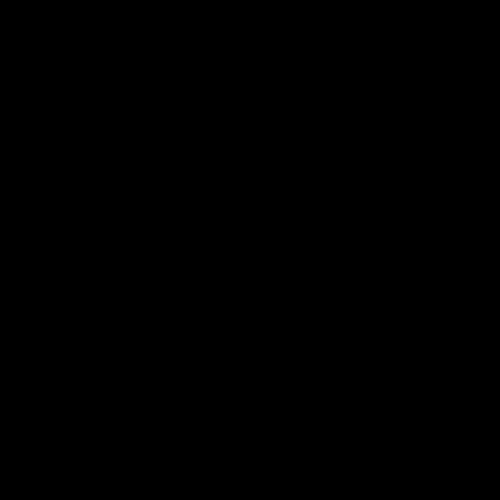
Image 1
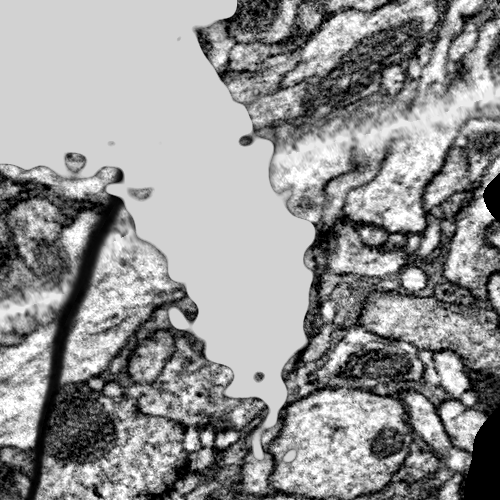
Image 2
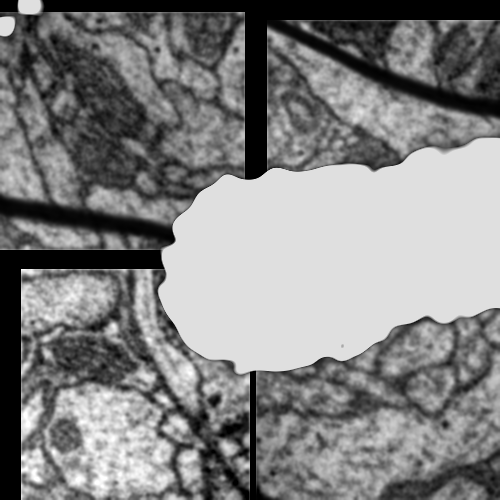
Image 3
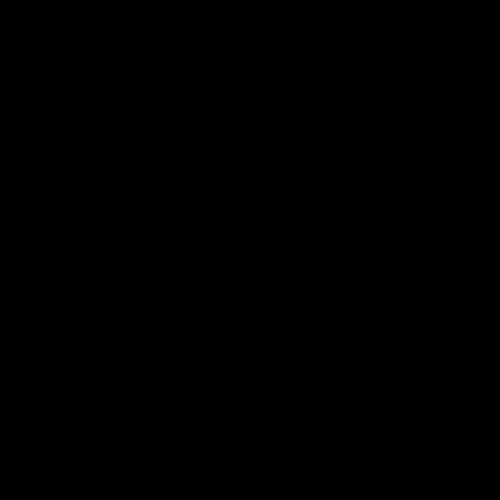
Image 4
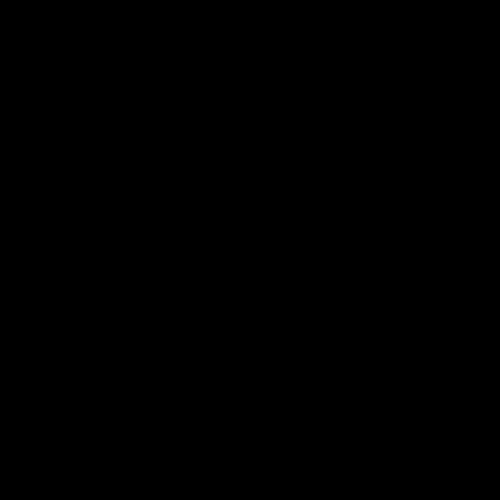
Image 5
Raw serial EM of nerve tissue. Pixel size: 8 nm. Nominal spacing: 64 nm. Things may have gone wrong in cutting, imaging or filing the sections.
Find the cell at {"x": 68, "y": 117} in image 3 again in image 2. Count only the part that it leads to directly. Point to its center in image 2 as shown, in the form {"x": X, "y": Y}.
{"x": 393, "y": 77}

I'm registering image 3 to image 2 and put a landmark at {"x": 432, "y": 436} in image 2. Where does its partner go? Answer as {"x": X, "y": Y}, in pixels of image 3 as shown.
{"x": 25, "y": 425}

